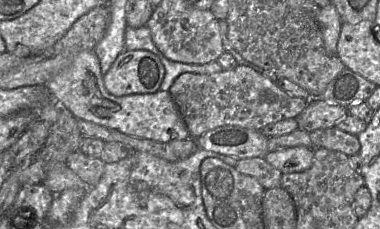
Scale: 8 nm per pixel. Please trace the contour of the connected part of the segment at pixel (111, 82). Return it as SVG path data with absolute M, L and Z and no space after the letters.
M124 50L103 74L107 91L117 97L150 94L160 90L165 68L159 58L146 50Z

